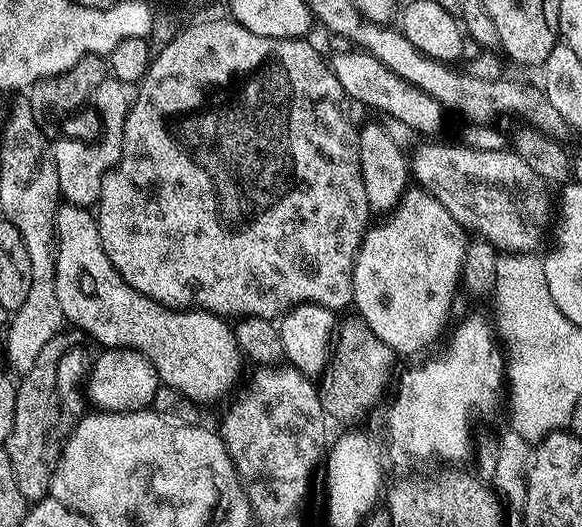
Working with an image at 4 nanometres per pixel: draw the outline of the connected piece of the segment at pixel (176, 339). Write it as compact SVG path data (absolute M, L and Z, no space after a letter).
M64 203L56 211L56 231L58 242L56 250L56 294L62 315L69 326L92 337L100 347L110 349L133 349L154 367L160 377L161 385L176 389L191 401L205 403L224 397L236 385L236 376L240 368L246 365L246 358L240 352L235 328L225 318L203 311L177 311L159 305L154 299L134 291L130 283L118 275L102 247L100 232L96 226L96 217L91 208L80 208L76 204Z

